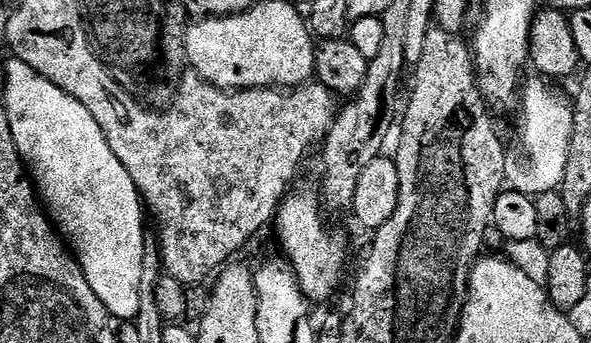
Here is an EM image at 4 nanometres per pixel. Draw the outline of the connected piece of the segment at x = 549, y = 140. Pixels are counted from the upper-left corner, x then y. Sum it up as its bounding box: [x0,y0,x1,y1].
[507,74,574,198]

